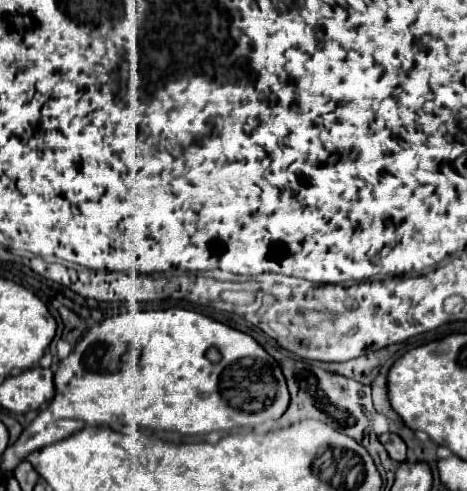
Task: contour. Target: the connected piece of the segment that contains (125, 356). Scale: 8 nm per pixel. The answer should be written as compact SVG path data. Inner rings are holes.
M173 307L167 311L141 311L141 309L135 309L135 311L127 311L123 315L115 315L115 317L109 317L109 319L103 319L101 323L95 323L75 345L75 349L59 361L59 369L55 373L55 397L53 401L49 403L47 409L39 411L39 415L35 417L35 421L31 421L23 433L19 435L19 439L9 445L1 457L1 471L5 475L11 475L13 469L33 451L37 451L39 447L45 447L45 445L51 445L55 441L61 441L77 431L81 431L85 425L137 425L137 427L147 427L147 429L163 429L163 431L177 431L177 433L183 433L183 435L201 435L201 433L211 433L211 431L229 431L229 429L235 429L235 427L255 427L267 419L279 419L283 415L283 411L287 409L289 405L289 391L287 391L287 385L285 385L285 377L281 373L281 367L279 363L247 333L241 333L229 325L223 325L219 321L213 321L211 317L205 317L201 313L195 313L195 311L187 311L187 309L179 309L179 307ZM215 347L219 353L221 353L221 361L219 363L213 363L207 359L207 349ZM277 397L279 397L279 405L283 403L283 411L265 411L269 409L271 405L277 403Z

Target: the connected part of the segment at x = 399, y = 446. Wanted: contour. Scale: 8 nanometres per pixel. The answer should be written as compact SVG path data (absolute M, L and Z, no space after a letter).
M385 433L385 435L381 435L381 443L385 445L385 449L387 449L387 453L389 453L389 457L393 461L397 461L397 463L407 461L407 447L405 447L405 443L397 435Z

